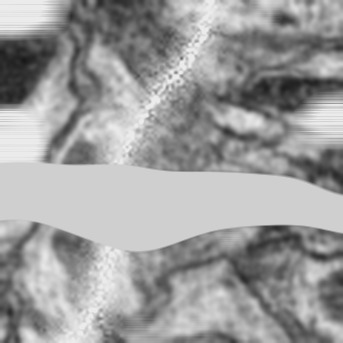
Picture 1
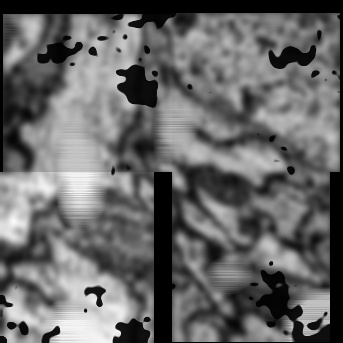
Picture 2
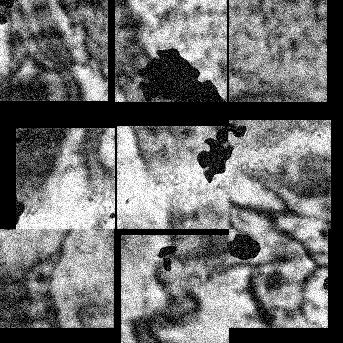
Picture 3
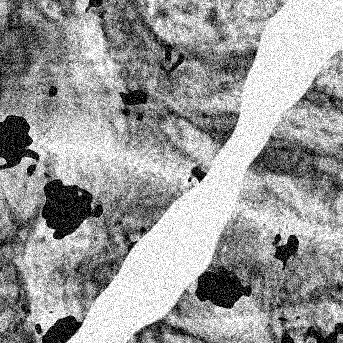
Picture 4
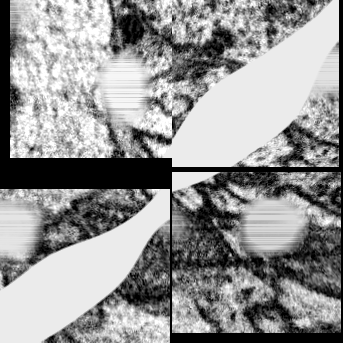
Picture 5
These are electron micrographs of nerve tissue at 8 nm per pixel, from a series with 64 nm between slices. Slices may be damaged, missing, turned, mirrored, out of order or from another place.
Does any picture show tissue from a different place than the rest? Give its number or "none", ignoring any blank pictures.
none

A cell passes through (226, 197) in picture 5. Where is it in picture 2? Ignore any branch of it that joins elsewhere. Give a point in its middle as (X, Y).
(200, 225)

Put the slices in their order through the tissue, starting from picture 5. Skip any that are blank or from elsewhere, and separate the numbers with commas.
5, 2, 4, 3, 1

